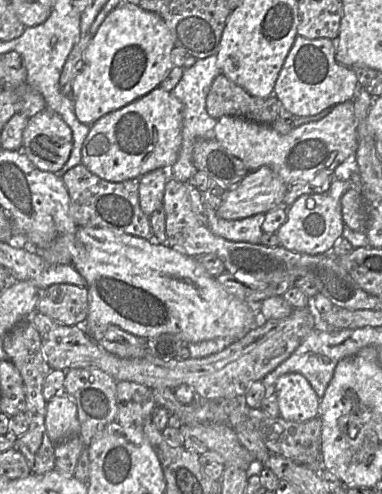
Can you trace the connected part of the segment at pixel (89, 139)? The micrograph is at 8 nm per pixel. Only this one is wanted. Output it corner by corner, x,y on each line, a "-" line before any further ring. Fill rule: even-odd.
157,87
91,125
82,146
82,163
110,182
140,179
156,169
170,169
182,144
183,104
172,92

